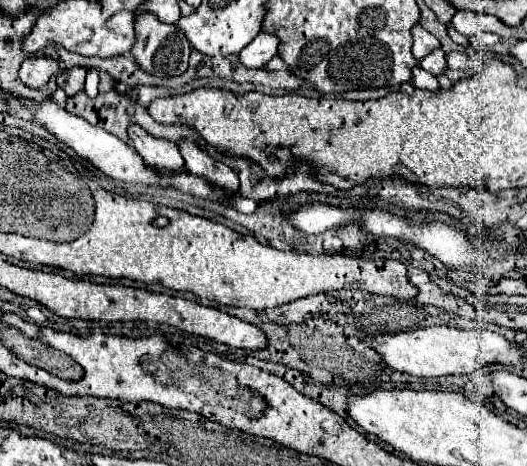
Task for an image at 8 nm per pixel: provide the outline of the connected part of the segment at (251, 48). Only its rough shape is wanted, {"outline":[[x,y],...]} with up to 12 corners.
{"outline":[[259,32],[239,60],[263,68],[277,54],[279,40]]}

